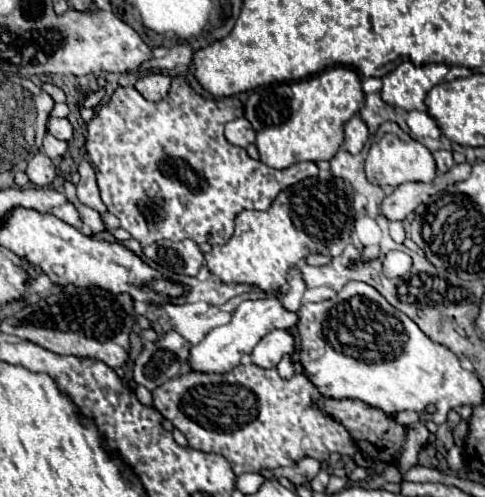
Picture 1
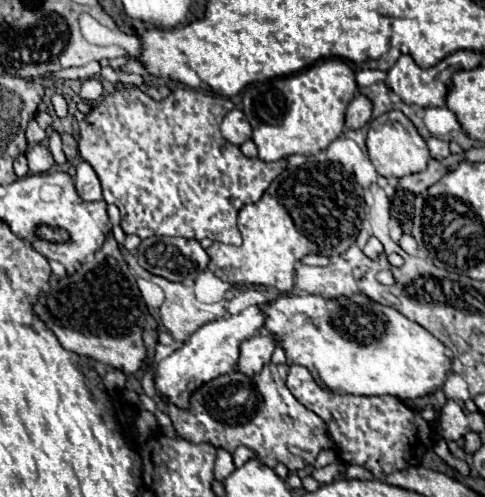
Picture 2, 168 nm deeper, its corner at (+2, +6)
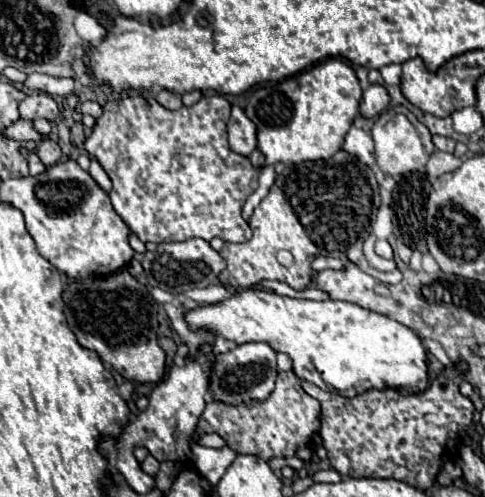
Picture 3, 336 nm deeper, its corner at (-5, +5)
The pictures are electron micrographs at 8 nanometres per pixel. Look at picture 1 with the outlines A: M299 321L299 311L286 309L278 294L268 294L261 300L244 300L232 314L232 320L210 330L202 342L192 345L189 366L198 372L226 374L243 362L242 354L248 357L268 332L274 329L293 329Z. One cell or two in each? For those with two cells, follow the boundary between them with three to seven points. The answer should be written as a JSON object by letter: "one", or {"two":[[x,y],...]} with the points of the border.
{"A":"one"}

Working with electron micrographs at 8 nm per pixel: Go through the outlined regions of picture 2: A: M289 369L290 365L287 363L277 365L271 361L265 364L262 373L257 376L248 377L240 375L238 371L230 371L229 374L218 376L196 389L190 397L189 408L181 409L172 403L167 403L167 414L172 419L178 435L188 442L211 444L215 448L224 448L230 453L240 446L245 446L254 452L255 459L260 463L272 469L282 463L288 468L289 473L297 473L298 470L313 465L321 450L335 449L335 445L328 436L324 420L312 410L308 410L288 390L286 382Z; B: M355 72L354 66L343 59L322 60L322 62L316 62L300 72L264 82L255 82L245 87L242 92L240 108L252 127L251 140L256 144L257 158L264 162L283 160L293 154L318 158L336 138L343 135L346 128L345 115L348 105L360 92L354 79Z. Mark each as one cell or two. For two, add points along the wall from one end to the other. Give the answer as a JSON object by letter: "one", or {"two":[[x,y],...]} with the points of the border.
{"A":"one","B":"one"}

